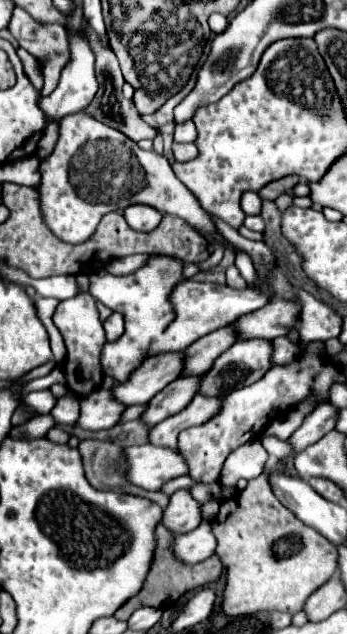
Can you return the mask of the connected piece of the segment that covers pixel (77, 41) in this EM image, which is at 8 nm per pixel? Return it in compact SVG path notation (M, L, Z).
M84 26L80 30L66 28L66 32L68 32L68 40L70 40L70 60L62 70L58 88L50 96L40 98L40 108L46 112L48 120L62 118L62 116L74 114L74 112L82 112L92 102L92 98L98 90L98 80L96 80L96 70L94 70L96 56L88 44L88 38L84 36Z

